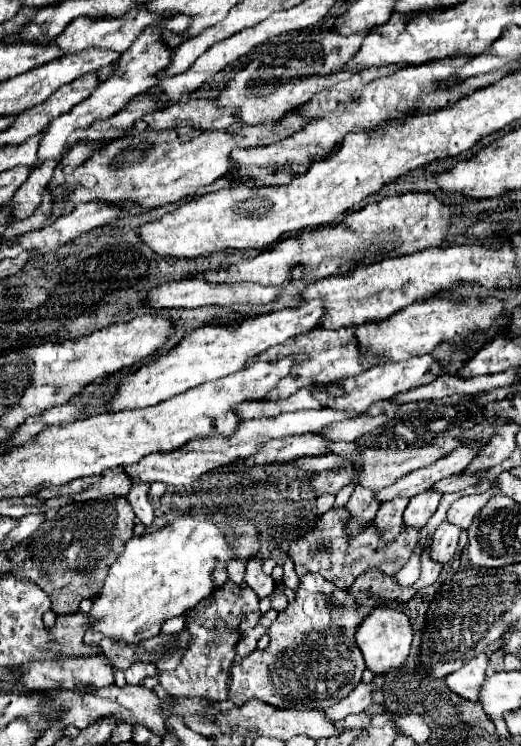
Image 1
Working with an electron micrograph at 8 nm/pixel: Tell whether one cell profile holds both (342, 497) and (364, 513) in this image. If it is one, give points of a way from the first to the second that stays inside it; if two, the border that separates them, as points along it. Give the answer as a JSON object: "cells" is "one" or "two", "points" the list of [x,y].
{"cells":"two","points":[[345,507],[347,501],[349,501],[351,495],[353,495],[355,489],[359,484]]}

